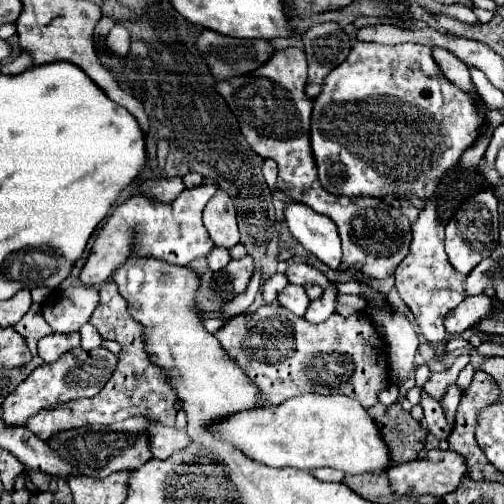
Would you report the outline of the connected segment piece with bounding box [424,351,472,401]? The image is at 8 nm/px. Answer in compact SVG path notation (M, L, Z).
M464 351L464 353L454 361L454 365L452 365L450 369L446 369L446 371L442 371L442 373L432 373L430 379L424 383L424 391L426 391L428 395L432 395L436 401L442 401L442 395L444 395L446 387L454 385L456 379L458 379L458 373L462 371L462 367L470 363L470 355L472 355L470 351Z

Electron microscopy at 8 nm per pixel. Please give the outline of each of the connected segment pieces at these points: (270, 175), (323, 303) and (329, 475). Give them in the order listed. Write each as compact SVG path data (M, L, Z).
M272 159L264 161L264 177L266 177L268 189L274 193L276 191L276 163Z
M330 283L318 299L310 301L310 305L308 305L306 313L304 313L304 319L312 321L312 323L326 321L334 313L334 305L336 305L336 289Z
M314 469L312 473L314 473L318 479L322 479L322 481L342 483L342 479L344 479L344 473L342 473L342 471L336 471L336 469Z

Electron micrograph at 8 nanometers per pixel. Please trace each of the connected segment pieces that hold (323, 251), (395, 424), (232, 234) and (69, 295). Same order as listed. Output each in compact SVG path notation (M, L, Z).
M290 203L286 207L286 225L290 233L304 245L306 251L314 253L332 271L340 271L340 235L336 225L328 217L318 215L302 203Z
M396 401L392 405L376 403L376 407L368 409L368 413L376 419L386 445L390 447L392 465L416 461L426 447L426 429L416 421L402 405Z
M216 191L216 195L204 207L204 225L214 241L214 245L230 249L240 241L236 209L226 191Z
M68 287L50 295L42 303L42 315L56 333L72 333L88 323L90 315L98 307L98 301L100 295L96 287Z

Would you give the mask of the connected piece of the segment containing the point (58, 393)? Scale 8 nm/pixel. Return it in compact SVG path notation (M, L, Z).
M76 347L68 353L64 353L58 361L36 367L28 375L28 379L22 381L16 387L16 391L4 399L2 421L6 423L6 427L24 427L32 415L36 415L38 411L42 411L46 407L74 401L80 397L94 397L106 385L108 377L114 373L116 361L118 361L118 357L110 351L106 351L104 347L96 347L92 351L84 351L84 349Z

